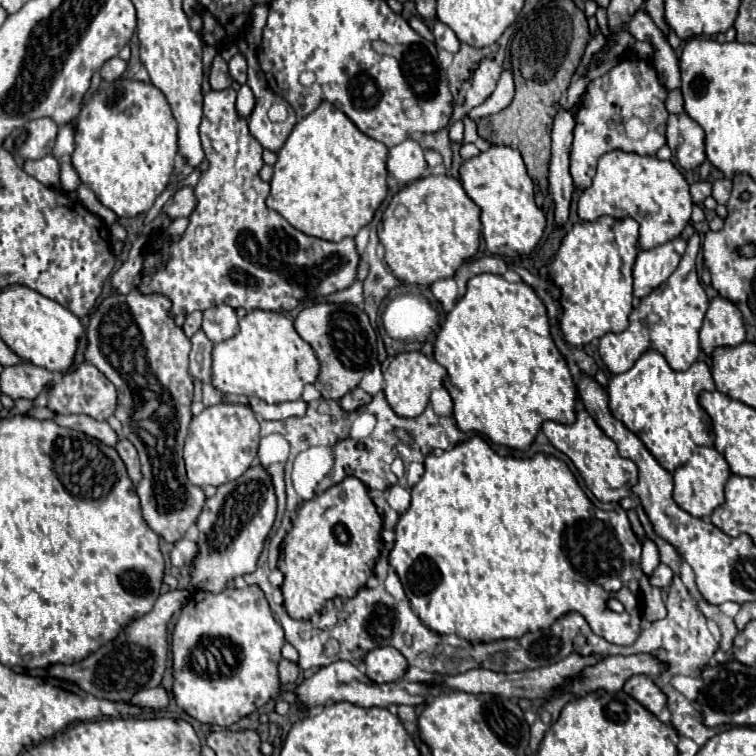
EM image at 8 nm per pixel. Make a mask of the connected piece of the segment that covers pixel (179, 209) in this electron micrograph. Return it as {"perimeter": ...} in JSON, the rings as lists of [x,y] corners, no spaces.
{"perimeter":[[[186,186],[186,188],[180,188],[164,206],[164,214],[168,218],[180,218],[180,216],[190,216],[190,212],[194,210],[194,188],[192,186]]]}

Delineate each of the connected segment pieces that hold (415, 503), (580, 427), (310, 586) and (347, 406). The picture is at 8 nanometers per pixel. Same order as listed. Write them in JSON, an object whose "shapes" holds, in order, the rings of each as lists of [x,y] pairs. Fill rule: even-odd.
{"shapes":[[[[474,436],[474,438],[454,446],[452,450],[444,450],[444,452],[440,452],[440,456],[428,454],[424,466],[426,466],[426,472],[422,474],[420,482],[412,488],[412,508],[408,508],[396,524],[396,548],[392,548],[392,552],[390,552],[390,566],[400,576],[400,582],[406,590],[406,596],[408,596],[414,612],[430,630],[434,630],[438,634],[456,634],[474,644],[502,640],[502,638],[522,638],[526,632],[550,628],[550,624],[558,616],[574,610],[586,618],[586,622],[590,624],[594,634],[606,638],[608,642],[618,644],[618,646],[634,644],[634,640],[640,634],[640,594],[638,594],[638,580],[636,580],[642,576],[642,570],[638,566],[640,564],[640,542],[630,528],[624,508],[618,506],[616,510],[608,510],[608,512],[598,510],[588,500],[584,490],[578,486],[574,474],[570,472],[570,468],[564,460],[550,456],[550,454],[536,454],[536,456],[524,458],[524,460],[522,458],[504,458],[492,450],[488,446],[488,442],[480,436]],[[608,598],[618,598],[624,604],[624,612],[616,614],[616,612],[608,610],[608,606],[606,606]]],[[[586,410],[578,412],[574,424],[558,424],[558,422],[548,420],[544,422],[542,430],[548,436],[548,440],[574,462],[588,490],[600,502],[620,502],[622,498],[632,494],[632,486],[638,482],[636,464],[618,454],[616,444],[602,432],[602,428],[594,422],[594,418]]],[[[354,476],[344,478],[340,484],[328,488],[322,496],[304,502],[298,510],[298,518],[294,520],[292,530],[284,538],[284,554],[278,564],[286,576],[282,584],[286,612],[292,618],[310,618],[332,598],[352,598],[374,572],[374,564],[382,548],[380,530],[382,518],[368,496],[368,488]]],[[[356,388],[356,390],[352,390],[350,394],[346,394],[346,396],[340,400],[340,406],[342,406],[346,412],[354,412],[354,410],[358,410],[360,406],[368,404],[370,400],[372,400],[370,394],[366,394],[362,388]]]]}

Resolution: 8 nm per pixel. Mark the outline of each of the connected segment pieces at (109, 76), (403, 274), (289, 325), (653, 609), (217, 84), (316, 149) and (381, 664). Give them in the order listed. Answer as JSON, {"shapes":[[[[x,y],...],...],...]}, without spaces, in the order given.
{"shapes":[[[[110,58],[110,60],[100,68],[100,76],[102,76],[104,80],[112,82],[112,80],[116,80],[116,78],[120,78],[120,76],[124,74],[126,66],[128,66],[126,60],[122,60],[122,58]]],[[[424,176],[408,186],[404,186],[398,194],[394,194],[392,202],[384,210],[382,226],[378,230],[378,238],[386,250],[386,264],[392,274],[404,284],[422,284],[430,286],[436,280],[450,278],[454,272],[470,260],[480,246],[480,208],[466,196],[462,184],[452,176]]],[[[252,310],[240,320],[240,332],[212,350],[214,358],[214,388],[224,394],[256,396],[268,404],[290,402],[302,396],[306,384],[316,382],[320,372],[320,362],[306,344],[296,328],[294,320],[268,310]]],[[[644,576],[640,580],[642,588],[642,600],[644,600],[644,620],[660,620],[666,616],[666,606],[660,596],[660,588],[654,588],[648,584],[648,578]]],[[[218,52],[210,64],[210,86],[212,90],[224,90],[230,86],[230,76],[228,76],[228,62],[222,58],[222,54]]],[[[322,102],[294,126],[278,152],[266,206],[308,236],[330,242],[356,236],[386,198],[386,156],[388,148],[382,142],[362,134],[342,110]]],[[[392,646],[374,648],[366,660],[366,676],[378,684],[400,680],[408,668],[406,658]]]]}

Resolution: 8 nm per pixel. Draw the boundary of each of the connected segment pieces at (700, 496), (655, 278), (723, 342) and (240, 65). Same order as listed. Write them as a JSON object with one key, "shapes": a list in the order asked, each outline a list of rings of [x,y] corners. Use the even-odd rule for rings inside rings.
{"shapes":[[[[700,446],[692,452],[686,464],[678,466],[672,474],[674,478],[674,500],[688,514],[702,518],[710,516],[720,504],[724,504],[724,484],[730,478],[730,468],[724,456],[714,446]]],[[[682,236],[660,244],[650,250],[642,250],[634,264],[634,296],[644,298],[678,268],[678,262],[686,250],[686,240]]],[[[722,296],[712,298],[700,330],[702,350],[710,356],[716,346],[738,346],[744,338],[746,332],[738,306]]],[[[236,54],[232,60],[230,60],[230,76],[240,82],[240,84],[246,84],[246,60],[242,54]]]]}

